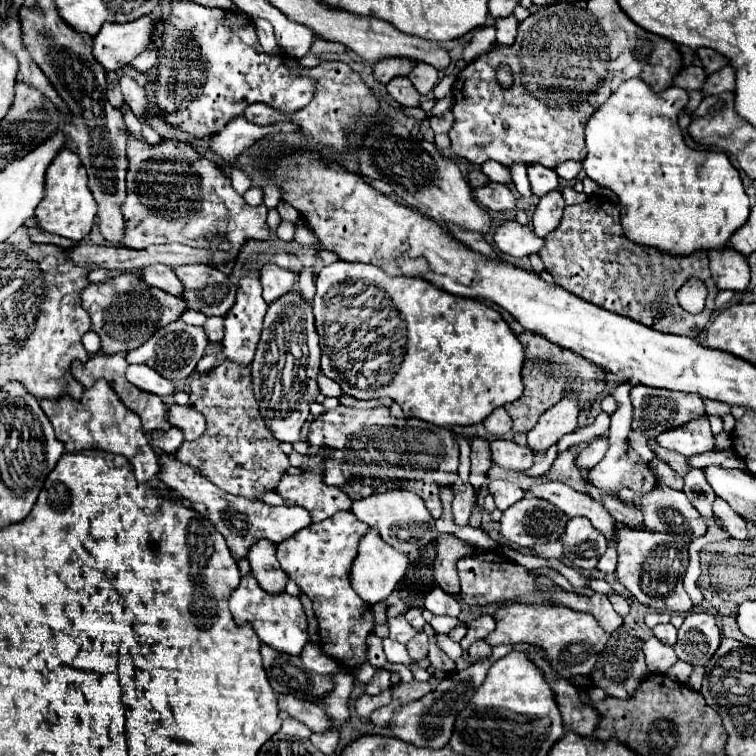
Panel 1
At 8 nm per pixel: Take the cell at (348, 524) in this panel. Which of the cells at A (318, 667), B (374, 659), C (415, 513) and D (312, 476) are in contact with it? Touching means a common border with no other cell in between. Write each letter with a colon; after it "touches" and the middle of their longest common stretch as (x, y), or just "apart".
A: touches (329, 656)
B: touches (367, 646)
C: touches (359, 519)
D: touches (331, 515)

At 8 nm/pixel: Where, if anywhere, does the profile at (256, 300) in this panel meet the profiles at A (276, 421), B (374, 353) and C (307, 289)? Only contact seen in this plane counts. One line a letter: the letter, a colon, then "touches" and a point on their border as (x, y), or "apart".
A: touches (259, 333)
B: apart
C: apart

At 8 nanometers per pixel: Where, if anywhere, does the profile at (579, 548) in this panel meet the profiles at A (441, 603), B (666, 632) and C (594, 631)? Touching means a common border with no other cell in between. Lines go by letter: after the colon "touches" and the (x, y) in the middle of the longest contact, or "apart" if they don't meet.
A: apart
B: apart
C: apart

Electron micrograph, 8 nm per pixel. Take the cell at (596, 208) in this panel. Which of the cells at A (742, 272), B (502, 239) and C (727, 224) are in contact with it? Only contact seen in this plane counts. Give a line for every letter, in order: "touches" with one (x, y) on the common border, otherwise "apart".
A: touches (710, 271)
B: touches (544, 245)
C: touches (649, 245)

